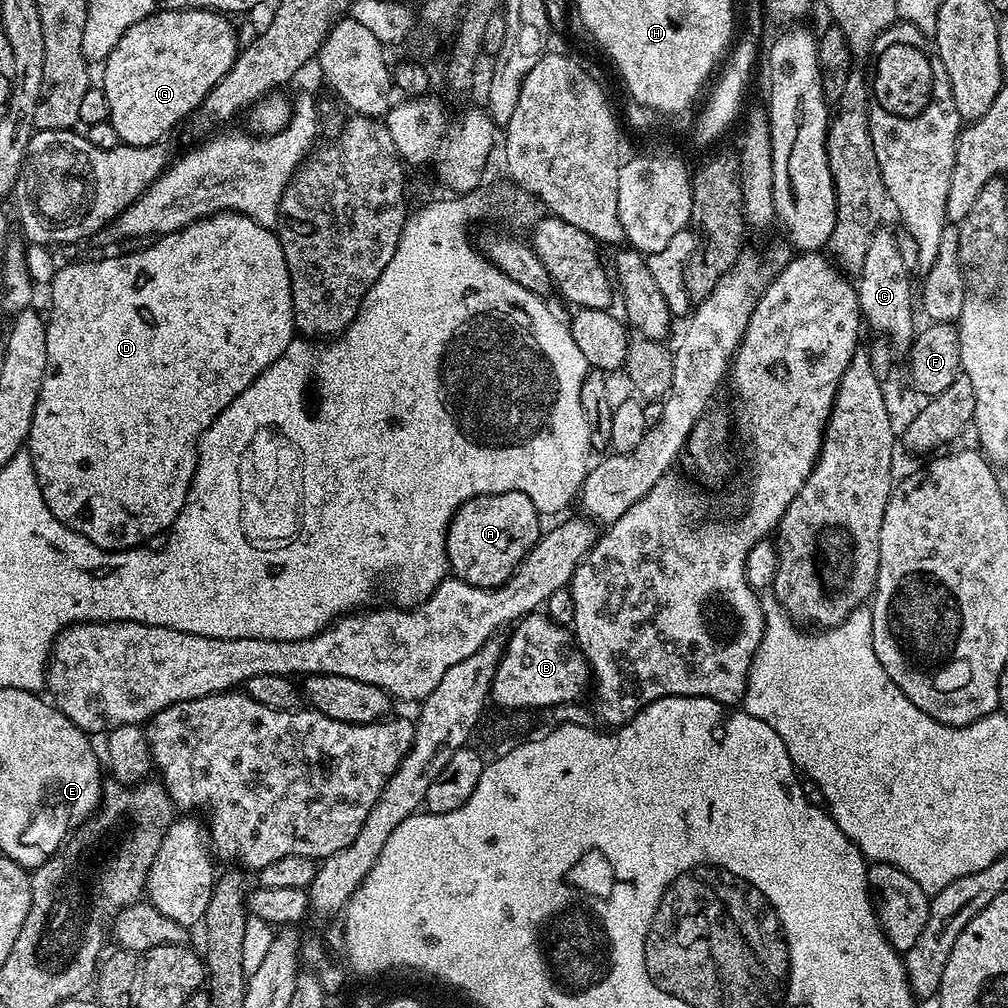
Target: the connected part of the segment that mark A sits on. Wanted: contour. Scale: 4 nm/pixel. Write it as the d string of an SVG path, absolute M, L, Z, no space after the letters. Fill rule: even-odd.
M521 492L470 498L448 524L449 569L476 588L501 588L540 539L540 520L542 513Z

